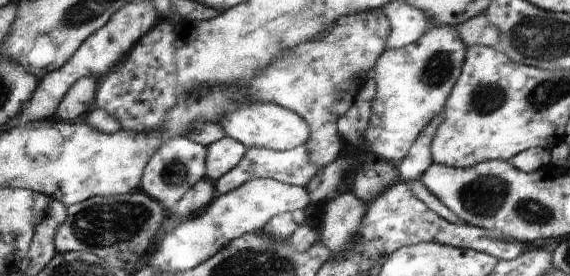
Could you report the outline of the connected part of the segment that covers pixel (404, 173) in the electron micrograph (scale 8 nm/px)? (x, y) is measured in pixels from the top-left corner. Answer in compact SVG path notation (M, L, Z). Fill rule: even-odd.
M443 113L435 116L423 127L423 131L419 133L419 137L411 146L409 155L397 164L399 179L406 182L415 181L429 169L429 166L434 162L430 145L434 140L435 132L438 131L438 127L442 123Z

